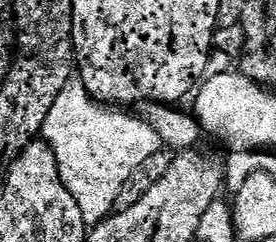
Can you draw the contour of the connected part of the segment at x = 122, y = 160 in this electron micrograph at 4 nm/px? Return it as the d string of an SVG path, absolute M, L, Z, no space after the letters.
M70 81L55 97L51 113L40 138L49 144L59 165L63 185L75 197L86 225L96 225L112 215L123 185L146 166L145 163L163 144L159 133L144 118L135 119L121 109L97 102L89 95L84 82Z

